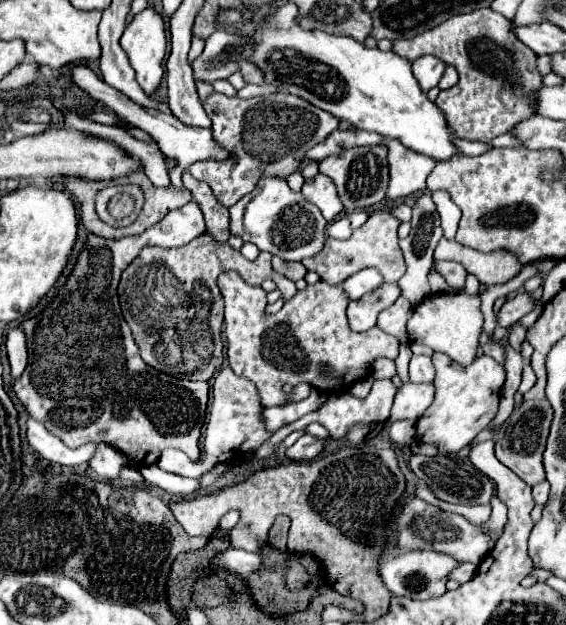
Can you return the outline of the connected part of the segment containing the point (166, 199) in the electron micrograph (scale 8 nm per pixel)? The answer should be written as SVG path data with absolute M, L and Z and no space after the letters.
M129 173L127 177L117 179L117 183L139 183L145 191L145 205L133 225L155 225L161 221L171 209L179 209L191 201L191 193L185 187L155 187L145 173Z

